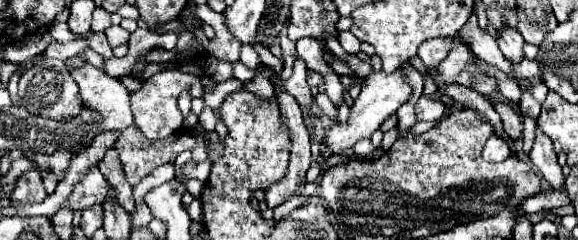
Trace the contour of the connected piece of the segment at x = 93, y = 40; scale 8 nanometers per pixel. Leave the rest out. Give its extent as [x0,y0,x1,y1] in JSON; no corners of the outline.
[78,30,114,59]

